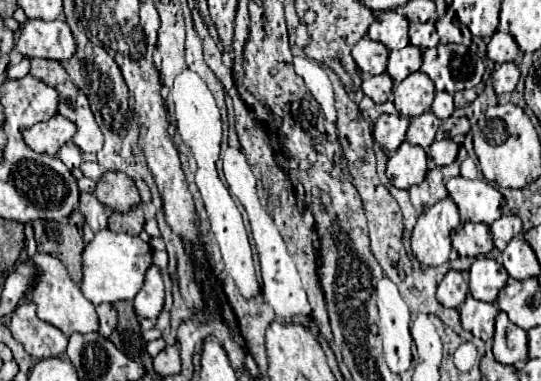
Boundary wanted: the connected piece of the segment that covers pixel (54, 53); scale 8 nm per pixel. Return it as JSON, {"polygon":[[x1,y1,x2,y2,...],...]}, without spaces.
{"polygon":[[62,18,56,20,28,20,16,42,16,50,26,58,64,60,76,50,72,32]]}

